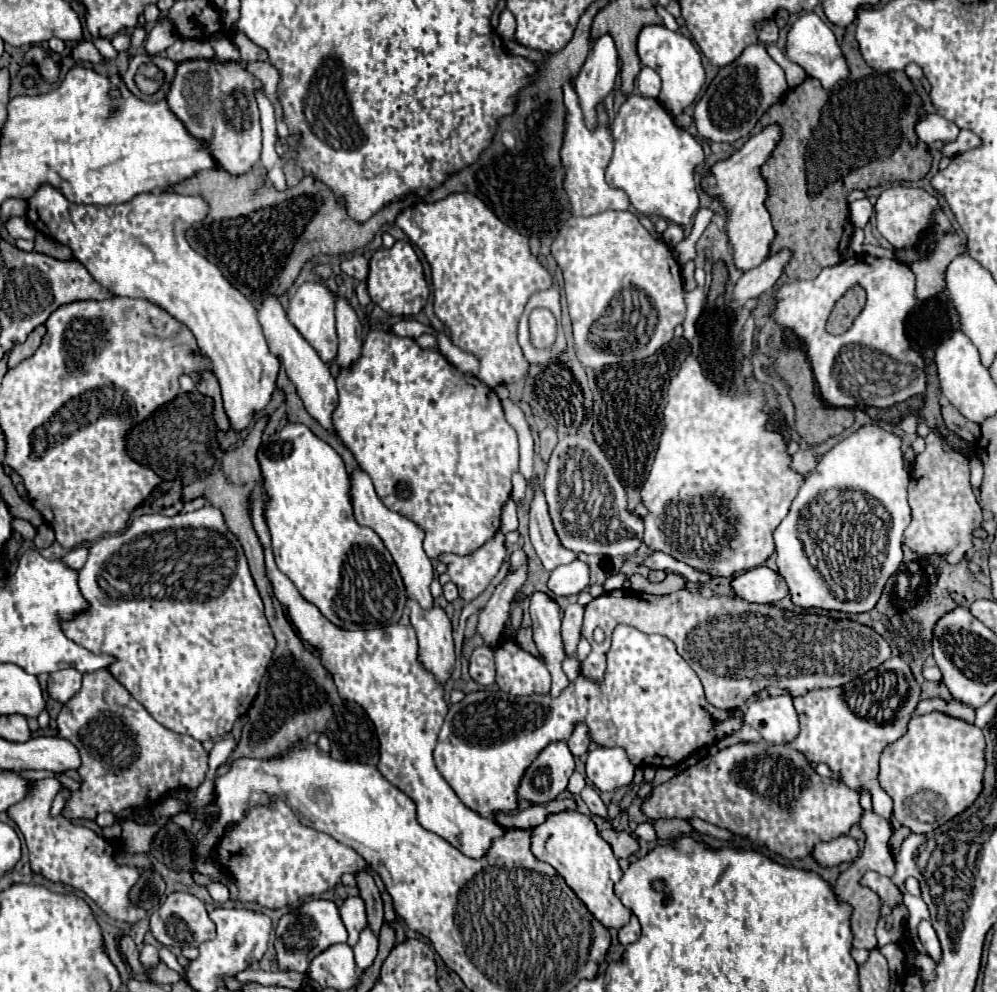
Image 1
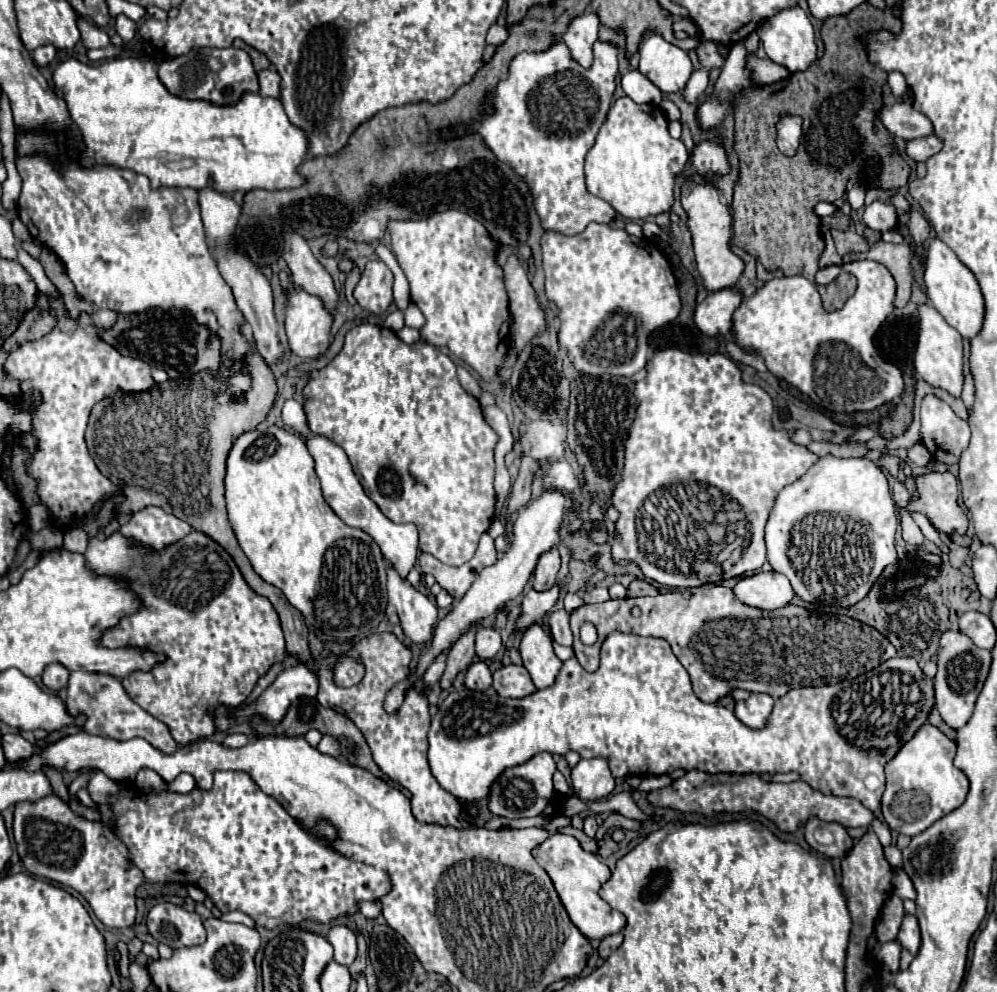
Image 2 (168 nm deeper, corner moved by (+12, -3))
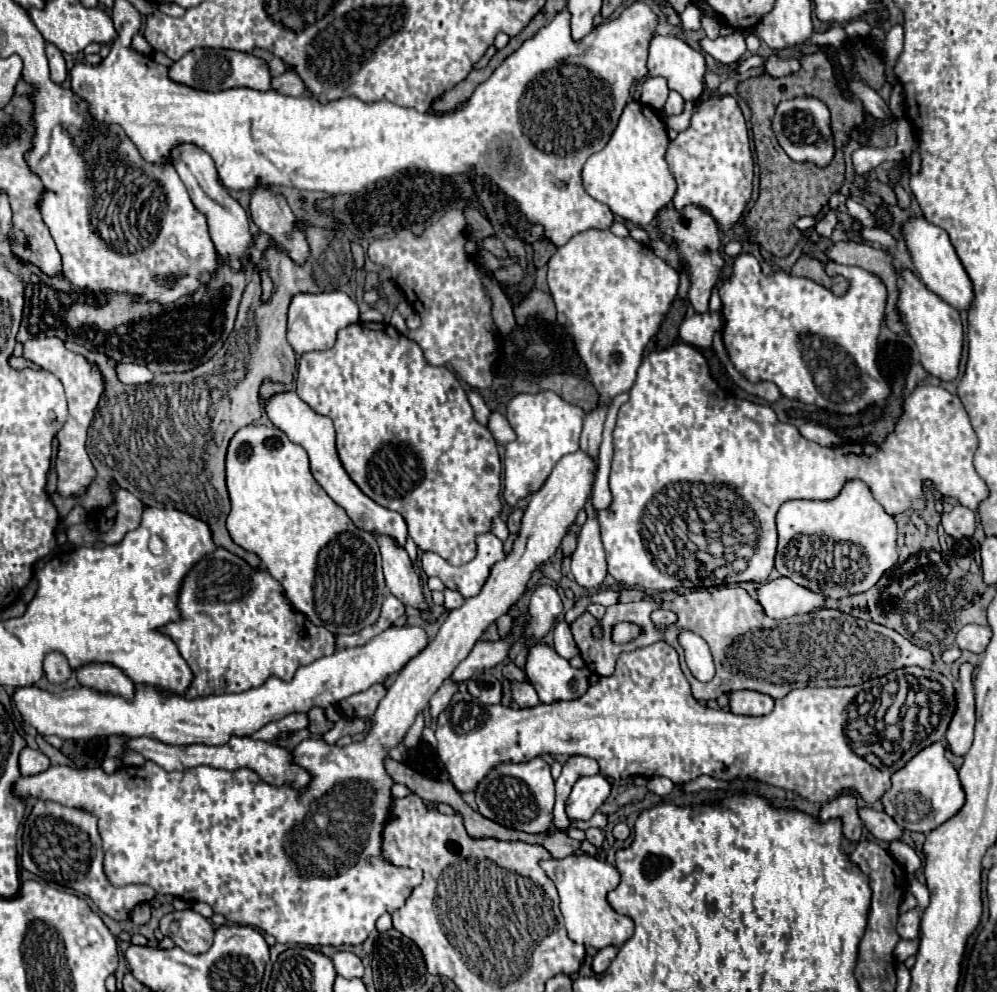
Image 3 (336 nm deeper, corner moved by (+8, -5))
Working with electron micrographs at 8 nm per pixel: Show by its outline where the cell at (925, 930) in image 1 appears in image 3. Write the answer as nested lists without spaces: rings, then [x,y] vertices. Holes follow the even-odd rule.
[[[908,910],[908,912],[900,914],[896,930],[898,930],[900,938],[904,938],[904,940],[918,938],[918,934],[920,934],[920,912]]]

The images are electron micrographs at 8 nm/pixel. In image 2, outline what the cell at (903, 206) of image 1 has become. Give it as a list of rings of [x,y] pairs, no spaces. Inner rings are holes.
[[[872,202],[870,206],[866,206],[864,216],[862,216],[864,224],[872,230],[884,232],[884,230],[894,230],[896,222],[898,222],[898,214],[892,202]]]

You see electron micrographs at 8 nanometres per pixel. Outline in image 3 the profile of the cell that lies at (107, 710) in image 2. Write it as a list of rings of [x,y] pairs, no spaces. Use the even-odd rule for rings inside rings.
[[[90,662],[84,664],[76,670],[78,682],[82,686],[108,692],[108,694],[118,694],[130,700],[134,694],[134,682],[118,668],[112,664],[100,664],[100,662]]]

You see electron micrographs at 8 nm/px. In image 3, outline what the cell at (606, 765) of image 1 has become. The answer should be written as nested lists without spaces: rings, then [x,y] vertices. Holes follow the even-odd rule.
[[[602,774],[580,778],[566,800],[568,818],[590,820],[592,814],[604,804],[608,794],[610,794],[610,784]]]

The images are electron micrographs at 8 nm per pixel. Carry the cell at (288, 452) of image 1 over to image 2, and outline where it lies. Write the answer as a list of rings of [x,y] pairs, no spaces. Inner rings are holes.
[[[262,426],[242,434],[228,456],[226,502],[230,524],[256,574],[280,588],[308,624],[320,628],[332,640],[352,642],[374,632],[386,620],[386,560],[366,532],[346,526],[326,504],[314,470],[314,458],[298,434],[278,426]]]

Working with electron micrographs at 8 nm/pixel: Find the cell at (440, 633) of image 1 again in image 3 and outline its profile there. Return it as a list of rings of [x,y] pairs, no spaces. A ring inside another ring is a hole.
[[[374,534],[374,536],[380,546],[384,578],[390,592],[406,606],[426,608],[418,572],[414,570],[406,550],[392,536],[386,534]]]

